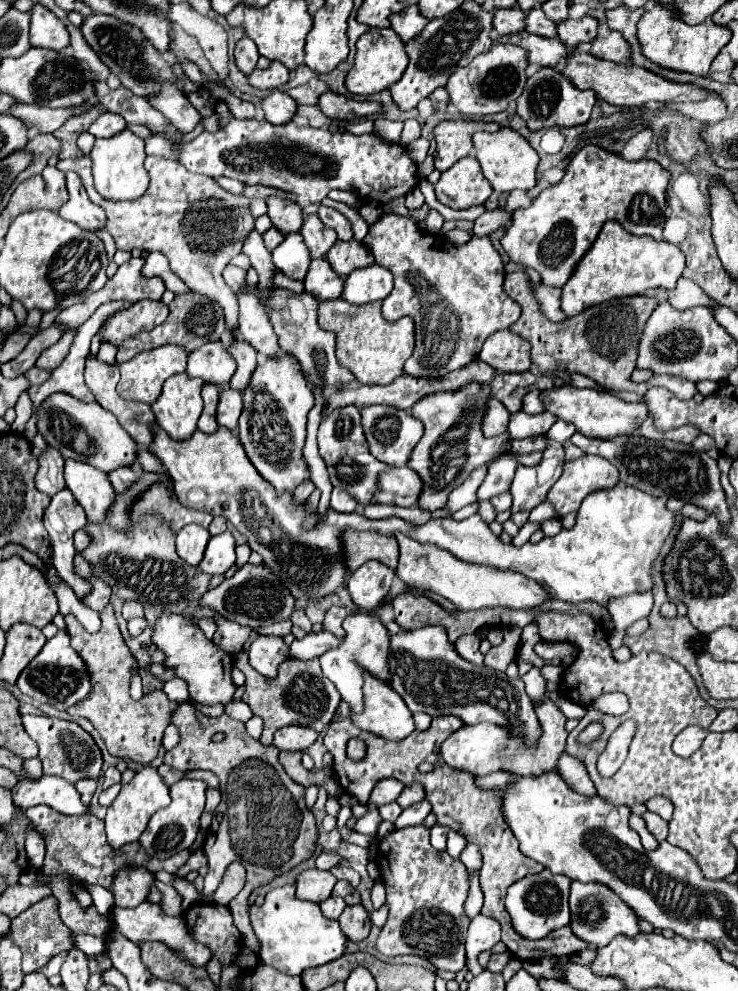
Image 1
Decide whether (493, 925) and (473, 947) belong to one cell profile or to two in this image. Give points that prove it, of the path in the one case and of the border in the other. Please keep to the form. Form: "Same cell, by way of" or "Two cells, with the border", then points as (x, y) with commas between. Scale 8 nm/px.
Same cell, by way of (473, 936)

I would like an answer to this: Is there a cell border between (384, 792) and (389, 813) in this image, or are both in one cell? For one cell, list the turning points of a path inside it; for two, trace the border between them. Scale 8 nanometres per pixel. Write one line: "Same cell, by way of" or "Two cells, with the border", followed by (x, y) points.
Two cells, with the border (379, 807), (384, 806), (385, 804), (389, 804), (389, 802), (396, 801)

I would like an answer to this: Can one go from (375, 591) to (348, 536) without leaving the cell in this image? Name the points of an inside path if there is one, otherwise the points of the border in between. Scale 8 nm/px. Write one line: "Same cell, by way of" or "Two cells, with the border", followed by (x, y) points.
Two cells, with the border (349, 575), (353, 574), (357, 568), (360, 568), (369, 560), (378, 560), (394, 571)

